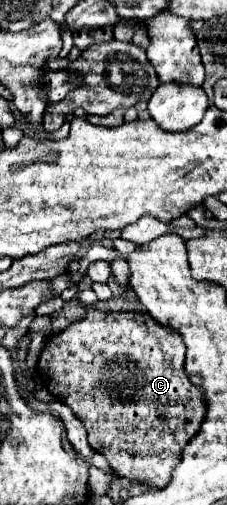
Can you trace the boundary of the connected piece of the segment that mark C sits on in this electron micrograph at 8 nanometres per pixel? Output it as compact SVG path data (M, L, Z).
M85 309L85 317L71 323L57 335L47 337L39 353L37 373L47 391L69 405L75 417L85 425L93 451L105 455L115 475L149 487L165 487L181 459L183 447L197 435L207 413L205 397L183 371L185 347L179 335L159 327L147 313L103 313Z

